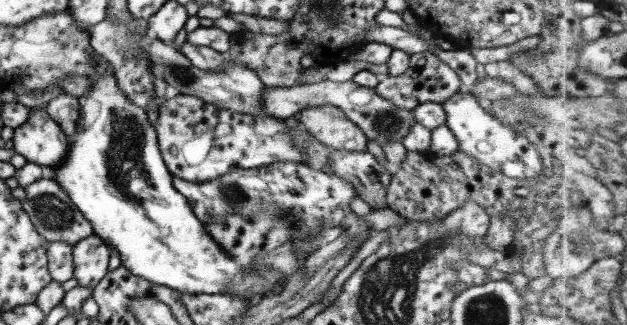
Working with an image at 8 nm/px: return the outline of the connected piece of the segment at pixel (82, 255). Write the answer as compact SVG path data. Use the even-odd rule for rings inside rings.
M95 234L73 247L74 278L78 285L93 289L108 274L110 248Z

